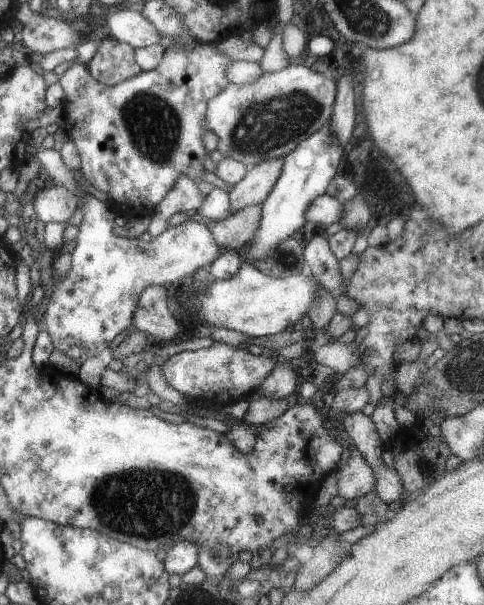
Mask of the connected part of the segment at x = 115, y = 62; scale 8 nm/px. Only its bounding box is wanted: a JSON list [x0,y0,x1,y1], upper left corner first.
[86,36,141,86]

